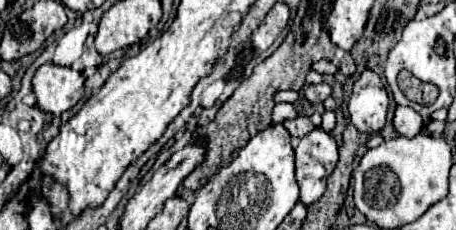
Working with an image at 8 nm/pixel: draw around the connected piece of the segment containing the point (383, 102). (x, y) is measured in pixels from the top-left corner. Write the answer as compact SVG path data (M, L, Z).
M363 70L353 84L349 100L351 122L361 132L379 132L385 126L389 96L385 84L373 70Z

